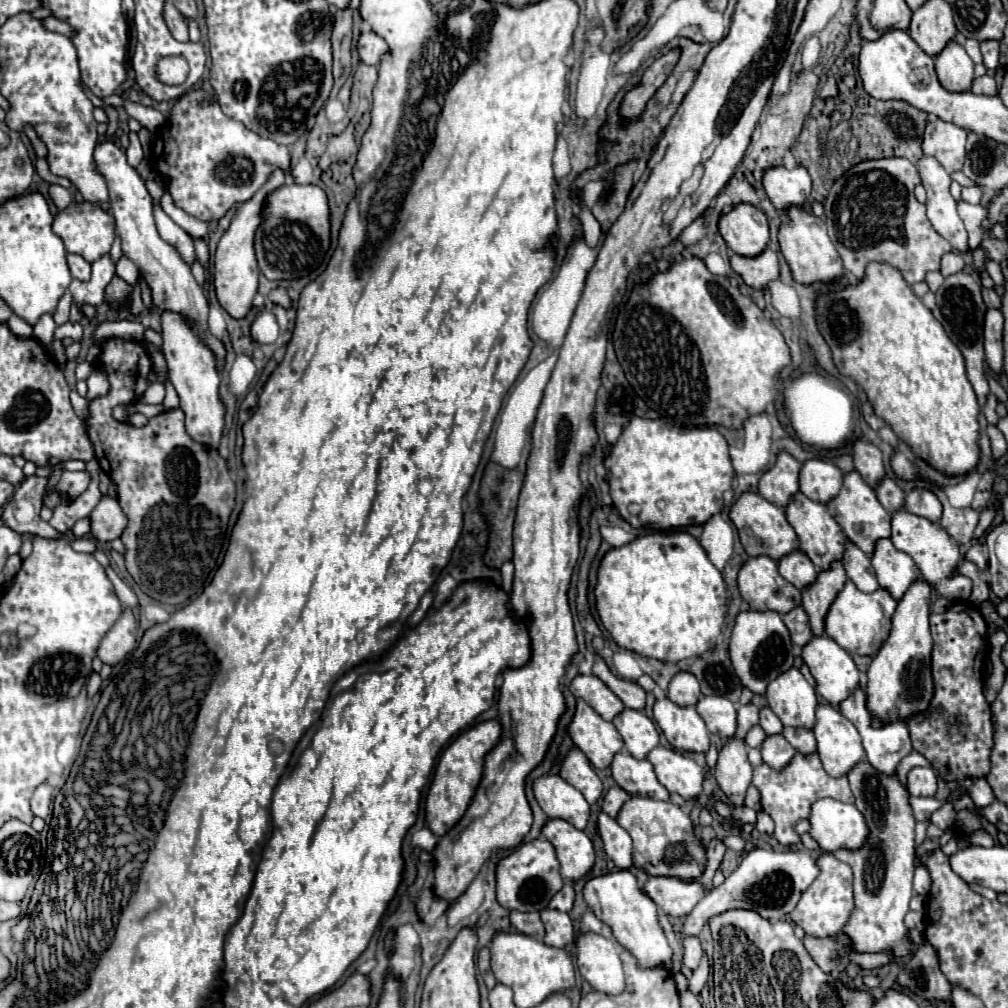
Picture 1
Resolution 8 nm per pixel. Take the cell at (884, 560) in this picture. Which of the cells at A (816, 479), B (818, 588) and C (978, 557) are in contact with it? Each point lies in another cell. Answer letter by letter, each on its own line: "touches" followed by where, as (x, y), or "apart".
A: apart
B: apart
C: apart

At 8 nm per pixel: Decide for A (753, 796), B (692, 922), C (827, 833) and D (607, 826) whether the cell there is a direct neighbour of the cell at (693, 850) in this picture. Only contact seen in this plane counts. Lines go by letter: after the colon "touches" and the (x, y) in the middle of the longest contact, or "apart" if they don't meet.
A: apart
B: apart
C: apart
D: touches (631, 841)

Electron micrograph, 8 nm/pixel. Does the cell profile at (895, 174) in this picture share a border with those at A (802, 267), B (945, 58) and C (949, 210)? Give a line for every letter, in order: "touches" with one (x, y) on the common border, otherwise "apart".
A: touches (829, 237)
B: apart
C: touches (935, 229)

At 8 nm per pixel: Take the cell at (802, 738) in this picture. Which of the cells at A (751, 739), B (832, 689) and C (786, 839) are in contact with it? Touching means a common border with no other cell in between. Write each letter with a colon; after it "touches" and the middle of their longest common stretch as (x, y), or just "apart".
A: apart
B: apart
C: touches (805, 753)

